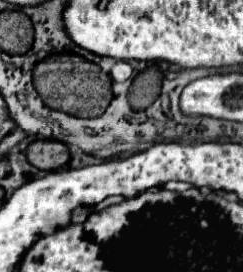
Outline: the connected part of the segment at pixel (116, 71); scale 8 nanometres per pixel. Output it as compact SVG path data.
M123 60L115 62L115 66L111 70L111 76L115 82L125 82L131 78L131 74L133 74L133 68L129 66L129 62L123 62Z

